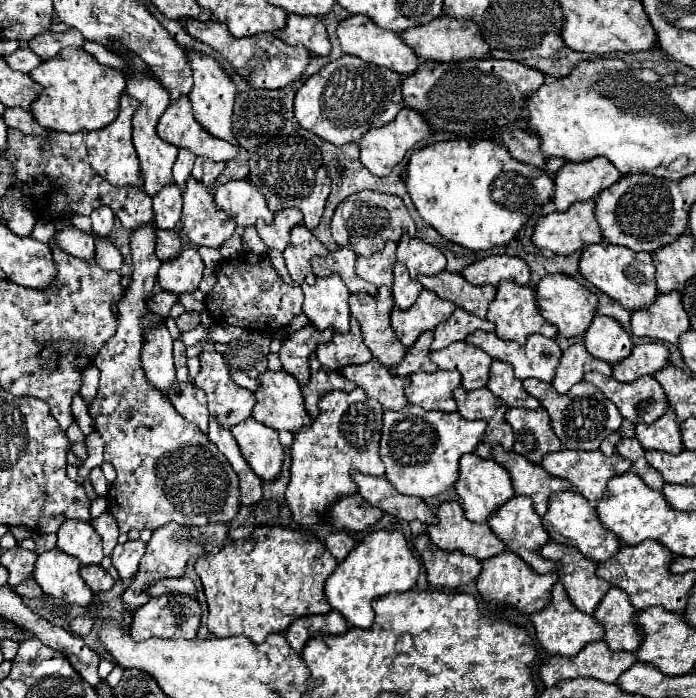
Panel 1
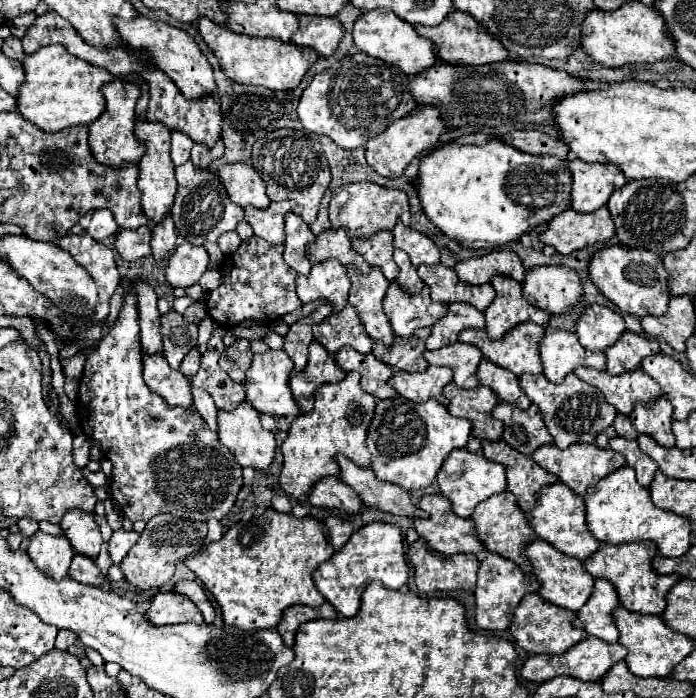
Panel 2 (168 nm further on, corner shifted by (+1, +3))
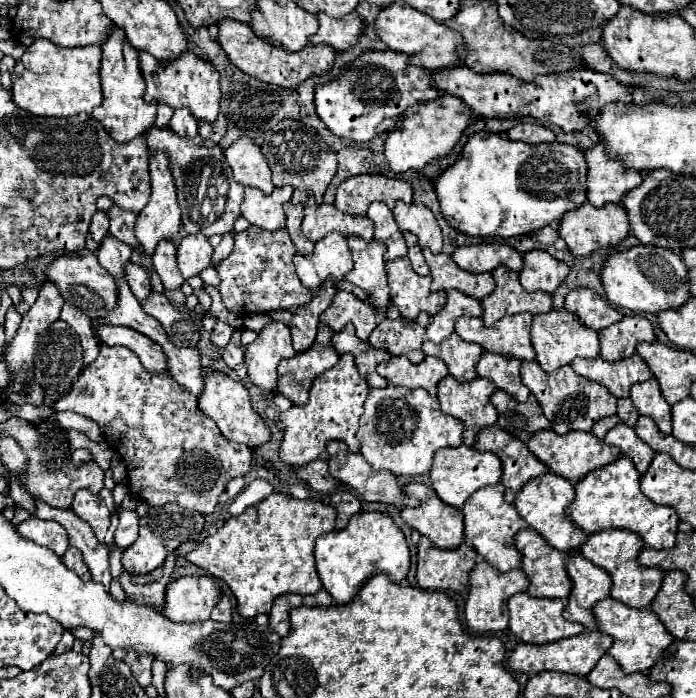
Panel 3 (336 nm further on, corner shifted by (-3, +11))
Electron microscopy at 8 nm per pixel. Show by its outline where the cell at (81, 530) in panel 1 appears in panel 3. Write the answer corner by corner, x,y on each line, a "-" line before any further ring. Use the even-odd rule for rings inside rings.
78,490
74,494
74,500
72,500
72,510
82,520
86,520
92,526
96,538
104,542
106,530
110,526
110,510
104,504
104,500
100,496
96,498
90,490

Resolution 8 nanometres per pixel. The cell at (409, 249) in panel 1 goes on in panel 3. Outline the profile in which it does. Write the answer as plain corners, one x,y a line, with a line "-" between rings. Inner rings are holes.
396,204
394,216
402,232
412,232
418,236
420,246
428,248
432,254
442,250
442,230
430,208
424,204

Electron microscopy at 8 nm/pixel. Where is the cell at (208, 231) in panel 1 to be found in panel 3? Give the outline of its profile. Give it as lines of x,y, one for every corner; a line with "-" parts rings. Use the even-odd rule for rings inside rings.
150,126
146,132
146,144
152,156
154,150
162,150
168,154
170,172
174,176
178,192
178,204
182,208
182,228
188,234
204,234
204,236
230,232
234,220
240,218
244,186
240,186
240,182
234,180
232,168
228,166
222,148
216,142
206,140
202,136
182,138
174,134
168,126
164,128

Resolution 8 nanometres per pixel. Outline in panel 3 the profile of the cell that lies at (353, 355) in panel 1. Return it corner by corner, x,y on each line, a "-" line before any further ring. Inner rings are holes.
338,290
332,304
326,308
326,312
320,316
322,322
326,322
334,332
340,332
348,322
354,324
356,336
360,340
368,340
370,332
376,328
376,310
368,304
358,300
352,292

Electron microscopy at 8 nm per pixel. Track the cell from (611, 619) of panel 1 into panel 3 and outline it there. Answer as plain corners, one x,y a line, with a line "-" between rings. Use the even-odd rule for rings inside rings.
578,550
568,554
566,566
568,576
572,578
572,590
562,616
570,622
584,624
588,630
594,630
596,620
592,616
592,606
594,602
610,596
612,580
600,566
586,560

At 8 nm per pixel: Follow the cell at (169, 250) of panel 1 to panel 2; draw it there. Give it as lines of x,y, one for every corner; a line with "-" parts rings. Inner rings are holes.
136,228
136,230
120,230
116,236
116,250
126,262
134,262
138,258
150,256
152,230
150,228

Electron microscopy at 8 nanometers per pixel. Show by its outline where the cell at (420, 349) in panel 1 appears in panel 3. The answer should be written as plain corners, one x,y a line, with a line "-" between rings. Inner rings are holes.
420,312
416,320
404,320
404,318
386,318
382,320
376,330
370,334
368,342
374,348
382,348
390,354
404,354
412,364
418,364
424,360
422,342
424,342
424,330
428,326
430,318
426,312

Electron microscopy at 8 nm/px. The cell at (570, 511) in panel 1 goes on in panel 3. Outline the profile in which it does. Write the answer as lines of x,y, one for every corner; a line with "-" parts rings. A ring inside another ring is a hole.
546,472
538,478
532,478
524,484
524,488
520,488
520,492
516,494
516,510
518,514
524,518
524,522
536,530
552,548
556,550
562,550
562,552
570,552
570,550
576,550
584,544
584,538
588,538
586,532
582,532
580,528
576,528
568,516
566,516
566,504
572,504
574,500
574,486
556,476
554,472

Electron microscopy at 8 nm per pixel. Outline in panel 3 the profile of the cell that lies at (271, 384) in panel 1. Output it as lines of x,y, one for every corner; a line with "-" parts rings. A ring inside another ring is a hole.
270,322
258,338
246,346
244,362
248,366
248,378
262,390
274,392
278,380
278,364
282,358
292,358
296,350
290,340
290,326
284,322

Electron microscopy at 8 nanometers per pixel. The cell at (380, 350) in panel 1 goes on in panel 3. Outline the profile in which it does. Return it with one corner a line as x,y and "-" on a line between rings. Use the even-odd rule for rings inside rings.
348,236
348,246
354,256
354,268
346,274
346,280
360,286
370,294
374,308
390,306
390,288
386,280
384,254
386,246
380,240
362,240
360,236

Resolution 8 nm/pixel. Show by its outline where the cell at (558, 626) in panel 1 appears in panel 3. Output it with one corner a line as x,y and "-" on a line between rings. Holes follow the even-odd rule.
526,592
516,594
508,600
508,614
510,614
510,626
508,628
522,642
530,642
530,644
548,644
548,642
556,642
556,640
570,638
570,636
584,632
584,626
580,626
576,622
568,622
562,618
564,604
566,604
566,600
560,600
560,598
556,598
556,600
532,598

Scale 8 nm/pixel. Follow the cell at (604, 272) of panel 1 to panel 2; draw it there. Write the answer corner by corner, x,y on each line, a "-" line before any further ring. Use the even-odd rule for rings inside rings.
624,244
606,246
592,254
588,262
588,272
596,288
612,300
622,312
634,314
634,316
662,316
668,308
670,292
668,292
668,276
662,266
662,258
656,256
656,252
648,250
636,250
628,248

